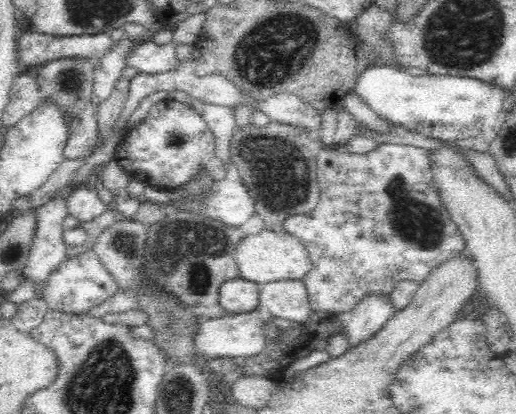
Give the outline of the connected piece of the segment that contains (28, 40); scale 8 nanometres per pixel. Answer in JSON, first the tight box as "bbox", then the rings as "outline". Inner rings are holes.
{"bbox":[17,31,113,70],"outline":[[[27,31],[19,36],[17,60],[22,70],[57,59],[85,59],[96,63],[113,44],[107,33],[55,37]]]}

